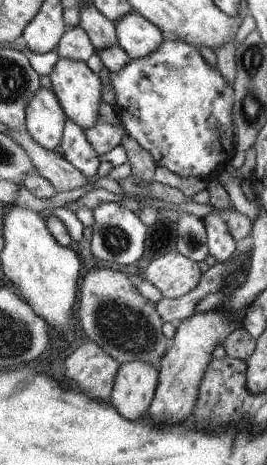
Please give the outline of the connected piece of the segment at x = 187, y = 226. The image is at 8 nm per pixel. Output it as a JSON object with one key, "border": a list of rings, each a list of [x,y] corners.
{"border":[[[184,213],[177,216],[176,226],[181,235],[176,243],[178,253],[183,253],[198,263],[204,261],[209,254],[209,247],[205,225],[202,221],[193,214]]]}

